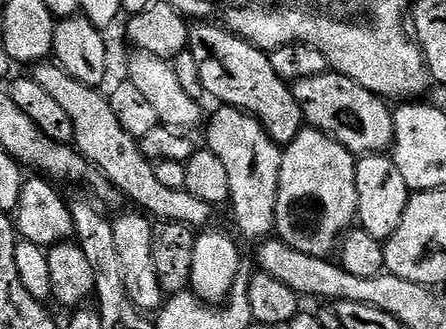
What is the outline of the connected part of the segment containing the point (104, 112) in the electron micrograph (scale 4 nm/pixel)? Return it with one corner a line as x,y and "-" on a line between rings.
54,62
33,65
32,75
34,81
58,105
64,106
68,113
74,131
73,147
77,148
97,171
99,168
110,179
111,184
134,203
131,205
135,209
159,221
180,222
195,230
206,230
213,225
210,223
214,220
215,205
204,202
204,198
196,198
196,194
186,191
185,188
171,190
169,186
162,185
156,178
154,164
142,152
141,143
135,140
132,134
128,134
124,126
120,126
116,114
112,114
109,99
99,89
84,86
84,82
76,82
72,74
68,74

